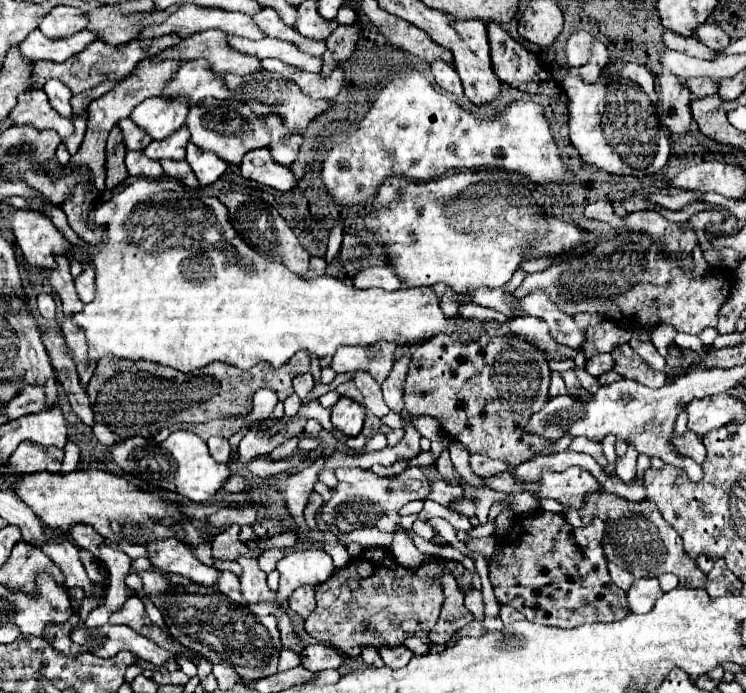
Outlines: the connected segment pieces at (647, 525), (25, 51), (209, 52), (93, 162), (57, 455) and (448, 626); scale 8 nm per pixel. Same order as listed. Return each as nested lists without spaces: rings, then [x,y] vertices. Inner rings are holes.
[[[593,493],[587,495],[581,509],[567,507],[563,511],[563,517],[573,527],[585,527],[593,517],[599,517],[609,525],[609,537],[605,537],[605,543],[609,543],[609,561],[623,565],[629,569],[635,577],[637,575],[661,575],[661,573],[673,573],[679,579],[681,587],[701,587],[705,573],[695,567],[695,561],[685,555],[683,541],[677,535],[677,531],[661,517],[659,509],[651,501],[631,503],[611,493]]]
[[[35,29],[19,45],[19,51],[29,61],[49,59],[49,61],[61,63],[61,61],[67,61],[71,55],[83,51],[91,41],[95,41],[95,35],[91,31],[81,31],[67,39],[47,39],[39,29]]]
[[[217,29],[215,31],[195,33],[191,37],[185,37],[181,43],[161,51],[161,55],[155,55],[153,61],[165,61],[165,59],[175,59],[175,61],[205,59],[217,75],[225,75],[225,73],[249,75],[249,73],[261,69],[257,57],[233,51],[225,43],[225,39],[227,39],[227,35],[217,31]]]
[[[143,59],[139,63],[139,67],[123,81],[119,83],[113,91],[105,93],[103,97],[91,101],[89,105],[89,121],[87,121],[87,133],[85,139],[79,147],[79,151],[71,157],[71,167],[83,167],[89,171],[89,177],[95,185],[97,191],[105,191],[105,141],[109,131],[115,127],[115,123],[119,123],[121,119],[125,119],[129,115],[129,111],[133,111],[133,107],[137,107],[143,99],[155,97],[161,93],[163,85],[169,81],[169,77],[173,75],[173,71],[177,71],[179,63],[173,61],[165,61],[165,63],[151,63],[149,59]]]
[[[23,441],[15,453],[9,457],[3,477],[17,477],[17,475],[29,475],[39,471],[59,473],[63,461],[63,449],[59,447],[41,447],[37,443]]]
[[[443,571],[437,577],[437,581],[441,581],[441,585],[443,585],[445,601],[443,601],[443,607],[441,607],[439,621],[429,631],[429,639],[431,639],[431,643],[443,645],[443,643],[449,641],[449,637],[453,633],[457,633],[461,627],[465,627],[473,621],[473,613],[469,609],[465,609],[465,605],[463,605],[463,595],[457,587],[455,575],[449,575],[449,573]]]

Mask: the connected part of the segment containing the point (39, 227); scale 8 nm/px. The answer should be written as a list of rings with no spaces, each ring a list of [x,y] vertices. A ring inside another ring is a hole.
[[[17,209],[11,217],[11,231],[15,233],[17,245],[27,263],[35,267],[55,267],[55,255],[67,253],[71,247],[71,243],[55,229],[51,219],[35,211]]]

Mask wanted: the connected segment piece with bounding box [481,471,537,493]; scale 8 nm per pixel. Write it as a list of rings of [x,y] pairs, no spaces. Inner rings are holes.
[[[497,473],[497,475],[491,475],[491,477],[481,477],[485,481],[487,487],[495,489],[495,491],[503,491],[503,493],[519,493],[519,491],[527,491],[527,493],[535,493],[537,491],[537,485],[535,483],[525,483],[525,485],[519,485],[515,483],[513,475],[511,473]]]

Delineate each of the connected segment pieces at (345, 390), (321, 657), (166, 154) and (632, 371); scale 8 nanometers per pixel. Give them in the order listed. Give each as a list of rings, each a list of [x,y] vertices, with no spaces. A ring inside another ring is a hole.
[[[347,381],[347,383],[341,383],[341,385],[337,387],[337,391],[339,391],[341,395],[345,395],[345,397],[349,397],[349,399],[353,399],[353,401],[361,403],[361,405],[365,405],[365,399],[363,399],[361,391],[355,387],[355,383],[351,383],[351,381]]]
[[[323,643],[307,645],[301,651],[301,665],[311,673],[319,673],[323,669],[337,669],[341,665],[341,655],[333,647]]]
[[[181,127],[179,131],[175,131],[173,135],[169,135],[167,139],[161,141],[151,141],[151,145],[143,151],[149,159],[173,159],[173,161],[181,161],[185,159],[185,147],[189,141],[189,131],[185,127]]]
[[[623,343],[623,345],[615,347],[611,351],[611,355],[613,355],[613,361],[615,361],[613,371],[617,371],[621,377],[635,379],[637,383],[647,385],[651,389],[663,387],[667,383],[667,375],[651,371],[649,365],[639,355],[635,355],[635,351],[631,349],[629,343]]]

